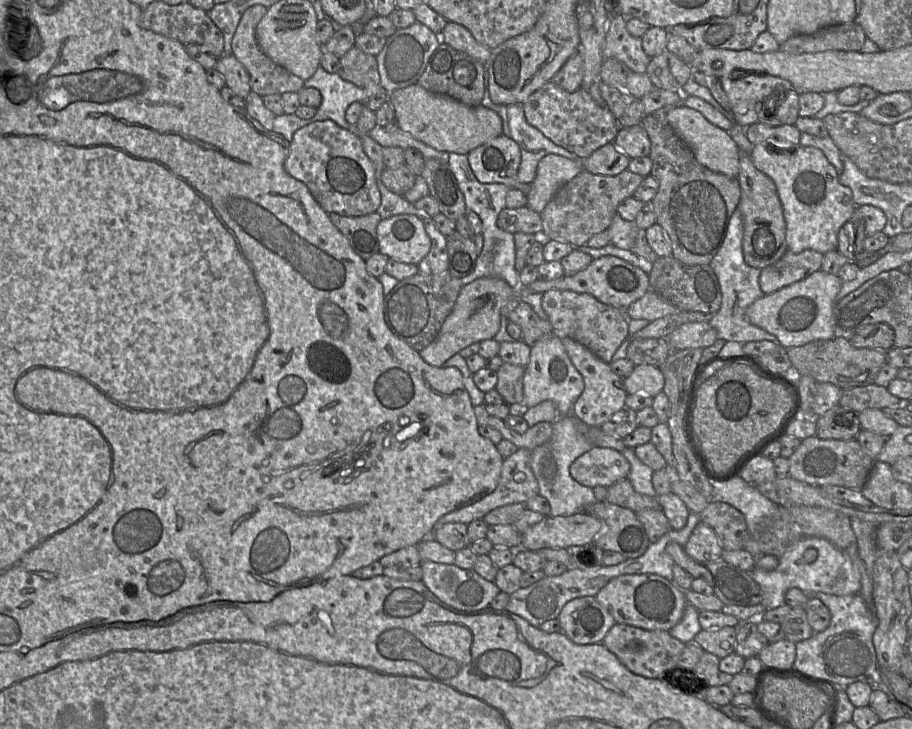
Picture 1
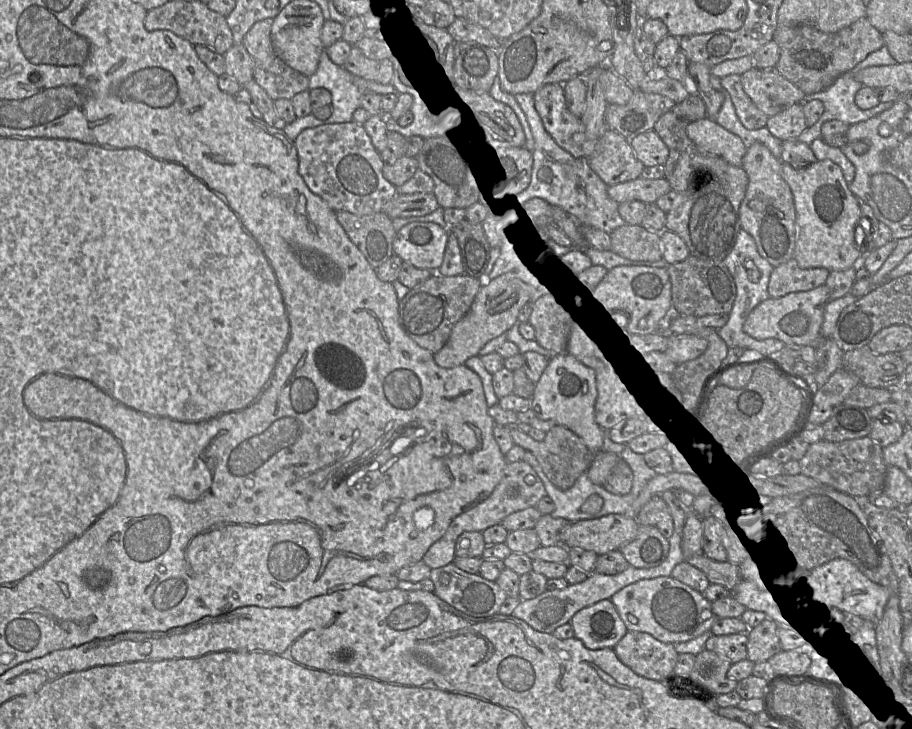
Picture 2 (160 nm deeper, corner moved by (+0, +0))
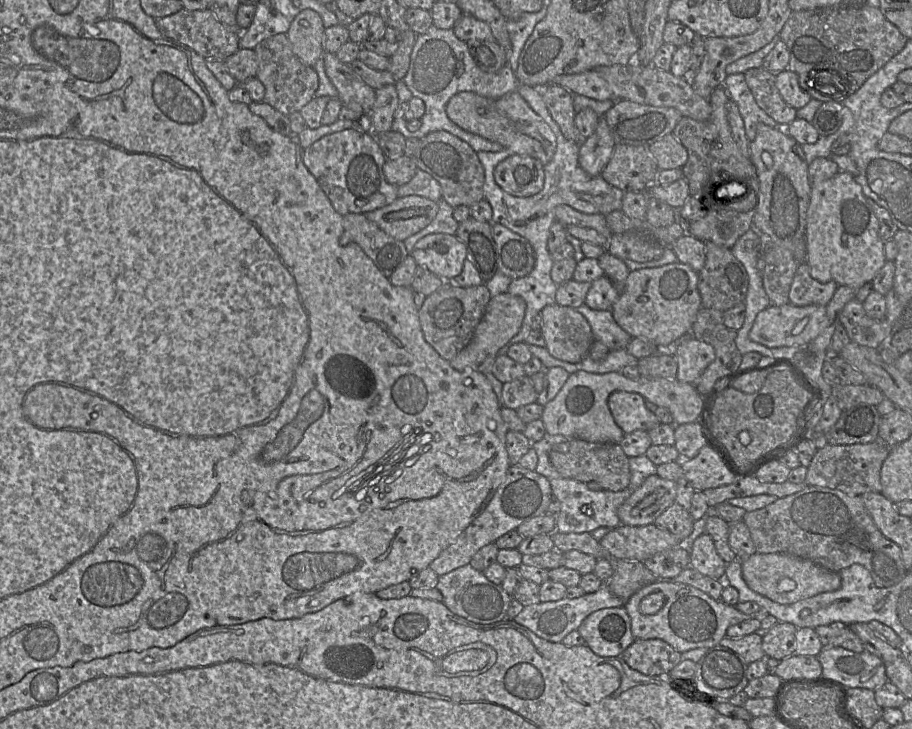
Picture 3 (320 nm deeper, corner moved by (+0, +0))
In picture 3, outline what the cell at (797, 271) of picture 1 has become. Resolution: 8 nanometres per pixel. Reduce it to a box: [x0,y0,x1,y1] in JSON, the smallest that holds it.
[789,263,838,307]

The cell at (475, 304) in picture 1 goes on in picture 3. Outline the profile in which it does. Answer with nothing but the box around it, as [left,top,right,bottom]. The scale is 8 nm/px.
[449,292,525,373]

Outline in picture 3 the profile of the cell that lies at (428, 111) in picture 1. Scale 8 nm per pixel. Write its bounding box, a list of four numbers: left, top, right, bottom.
[446,92,549,166]

